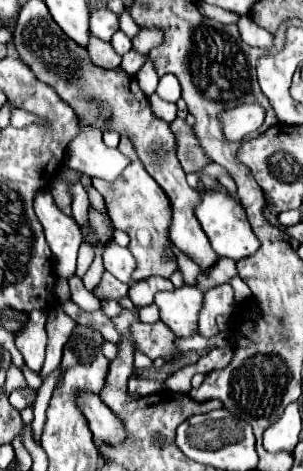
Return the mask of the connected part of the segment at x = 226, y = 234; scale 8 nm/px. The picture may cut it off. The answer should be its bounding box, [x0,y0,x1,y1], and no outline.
[195,189,259,261]

